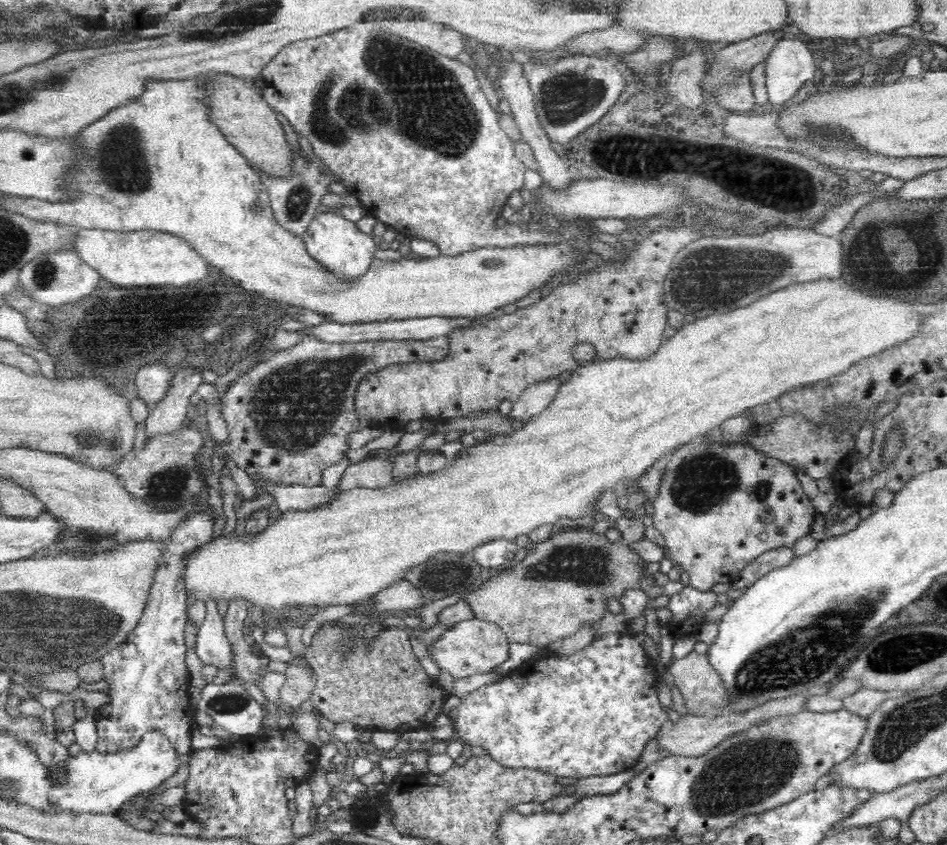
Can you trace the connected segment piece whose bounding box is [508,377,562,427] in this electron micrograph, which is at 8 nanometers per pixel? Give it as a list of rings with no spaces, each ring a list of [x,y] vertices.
[[[558,377],[531,384],[513,402],[513,409],[508,414],[510,423],[517,427],[530,421],[533,416],[542,412],[554,400],[561,385]]]

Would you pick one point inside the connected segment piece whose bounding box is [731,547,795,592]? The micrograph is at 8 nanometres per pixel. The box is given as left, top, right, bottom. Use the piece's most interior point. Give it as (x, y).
(779, 557)

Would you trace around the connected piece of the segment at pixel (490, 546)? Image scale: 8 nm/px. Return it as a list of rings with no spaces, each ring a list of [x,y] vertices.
[[[496,539],[480,544],[471,552],[474,561],[480,564],[481,568],[498,568],[507,562],[514,560],[519,547],[515,541]]]

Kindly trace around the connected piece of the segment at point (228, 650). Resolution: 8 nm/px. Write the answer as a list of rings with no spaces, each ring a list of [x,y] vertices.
[[[208,600],[205,605],[206,619],[196,634],[195,651],[205,665],[211,664],[218,670],[224,670],[234,659],[232,643],[225,636],[225,624],[216,609],[216,601]]]

